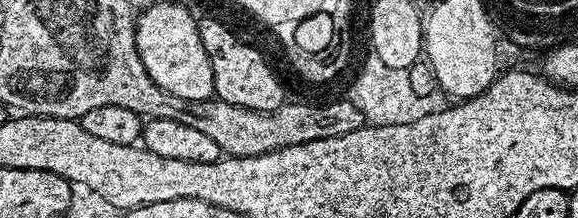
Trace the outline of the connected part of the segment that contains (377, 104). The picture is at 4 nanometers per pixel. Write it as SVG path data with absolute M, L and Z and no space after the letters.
M372 50L366 53L366 60L357 76L357 82L350 86L347 98L353 103L362 103L366 95L369 104L364 105L366 117L372 122L383 125L407 125L425 118L427 114L443 111L449 106L449 98L441 89L431 94L417 95L411 90L408 69L386 66Z

